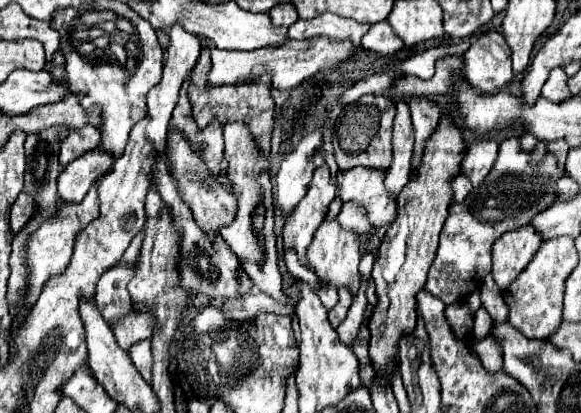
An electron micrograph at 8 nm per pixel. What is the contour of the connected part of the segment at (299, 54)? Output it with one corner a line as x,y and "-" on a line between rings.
201,37
201,45
211,51
211,71
207,77
207,87
221,87
221,85
241,85
241,83
253,83
261,75
271,75
269,89
293,89
303,79
315,75
317,71
323,71
327,67
335,67
339,61
345,61
347,57
355,55
359,49
355,49
353,43
331,43
329,39
305,39
305,41
293,41
285,43
283,47
263,47
259,51
221,51
217,49
211,39

